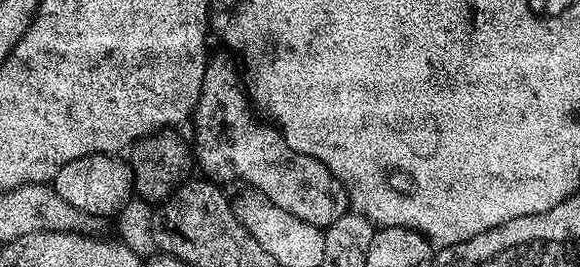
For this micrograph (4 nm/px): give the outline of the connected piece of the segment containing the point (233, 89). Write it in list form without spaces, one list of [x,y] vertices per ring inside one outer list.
[[[219,54],[207,63],[207,71],[203,77],[203,87],[199,103],[195,105],[193,123],[195,122],[195,142],[193,138],[193,158],[204,175],[212,182],[228,184],[227,182],[244,182],[244,187],[252,190],[260,190],[277,208],[285,208],[285,212],[293,212],[297,220],[305,220],[305,224],[313,224],[320,228],[326,228],[333,224],[333,220],[341,220],[349,212],[347,190],[329,172],[329,168],[321,160],[317,160],[308,154],[297,152],[289,148],[289,144],[283,138],[283,131],[270,121],[258,118],[251,111],[252,99],[249,90],[243,87],[239,79],[240,67],[234,57],[226,58]]]

